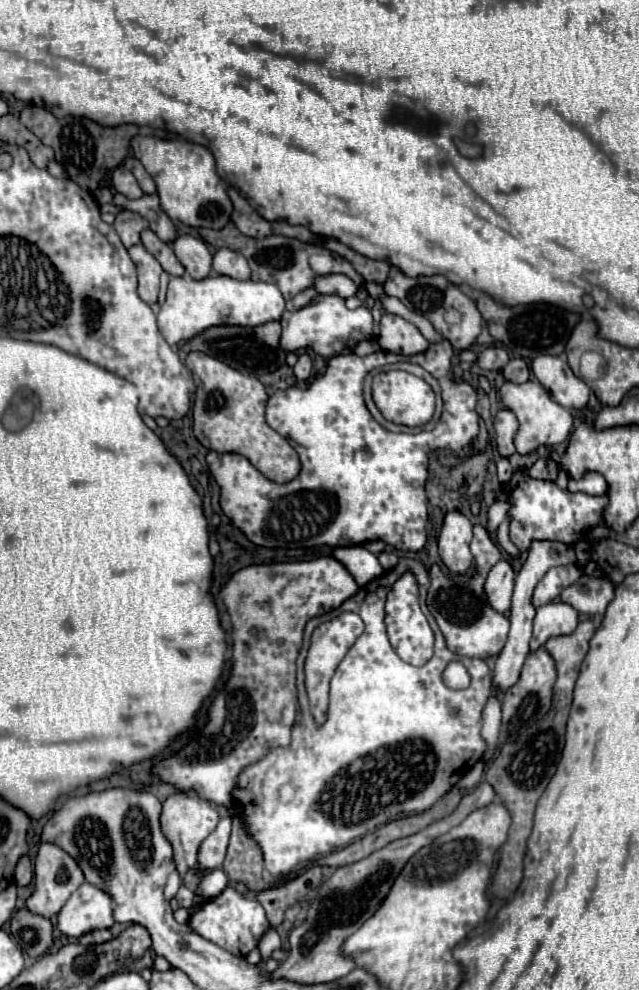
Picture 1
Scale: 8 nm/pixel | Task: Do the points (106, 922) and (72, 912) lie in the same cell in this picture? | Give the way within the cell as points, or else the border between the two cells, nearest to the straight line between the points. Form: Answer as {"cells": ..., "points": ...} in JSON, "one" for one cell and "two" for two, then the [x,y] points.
{"cells":"one","points":[[104,910]]}

